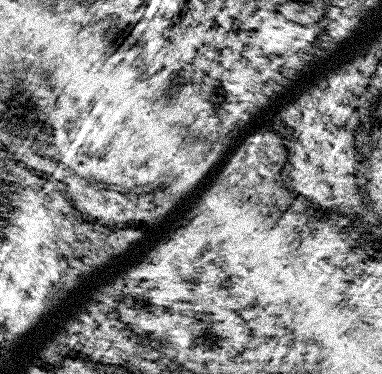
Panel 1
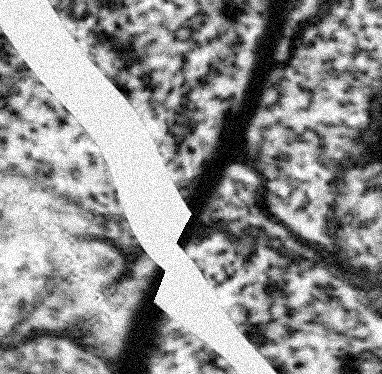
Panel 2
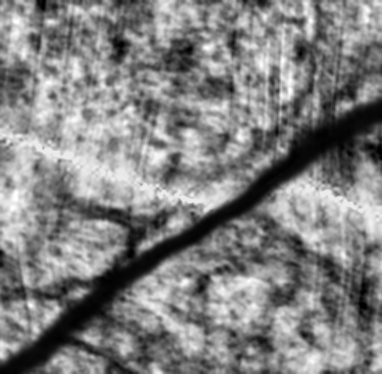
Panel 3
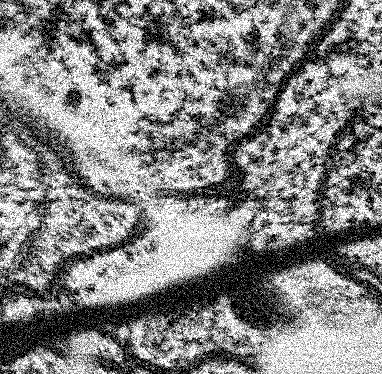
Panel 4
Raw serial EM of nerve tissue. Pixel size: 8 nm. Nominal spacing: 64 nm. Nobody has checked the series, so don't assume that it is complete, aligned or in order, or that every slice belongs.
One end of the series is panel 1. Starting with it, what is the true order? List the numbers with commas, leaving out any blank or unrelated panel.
1, 2, 3, 4

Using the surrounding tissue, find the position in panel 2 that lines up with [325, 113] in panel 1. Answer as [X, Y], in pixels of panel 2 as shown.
[322, 146]

